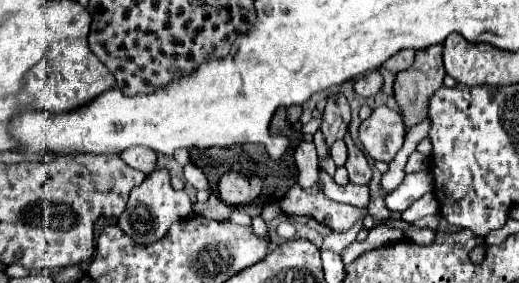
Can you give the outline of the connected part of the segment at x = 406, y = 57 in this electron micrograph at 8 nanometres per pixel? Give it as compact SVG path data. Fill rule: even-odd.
M406 49L406 51L398 51L398 55L392 55L392 57L386 61L386 69L392 71L392 73L406 71L406 69L412 67L412 63L414 63L414 55L416 55L416 51L410 51L410 49Z

